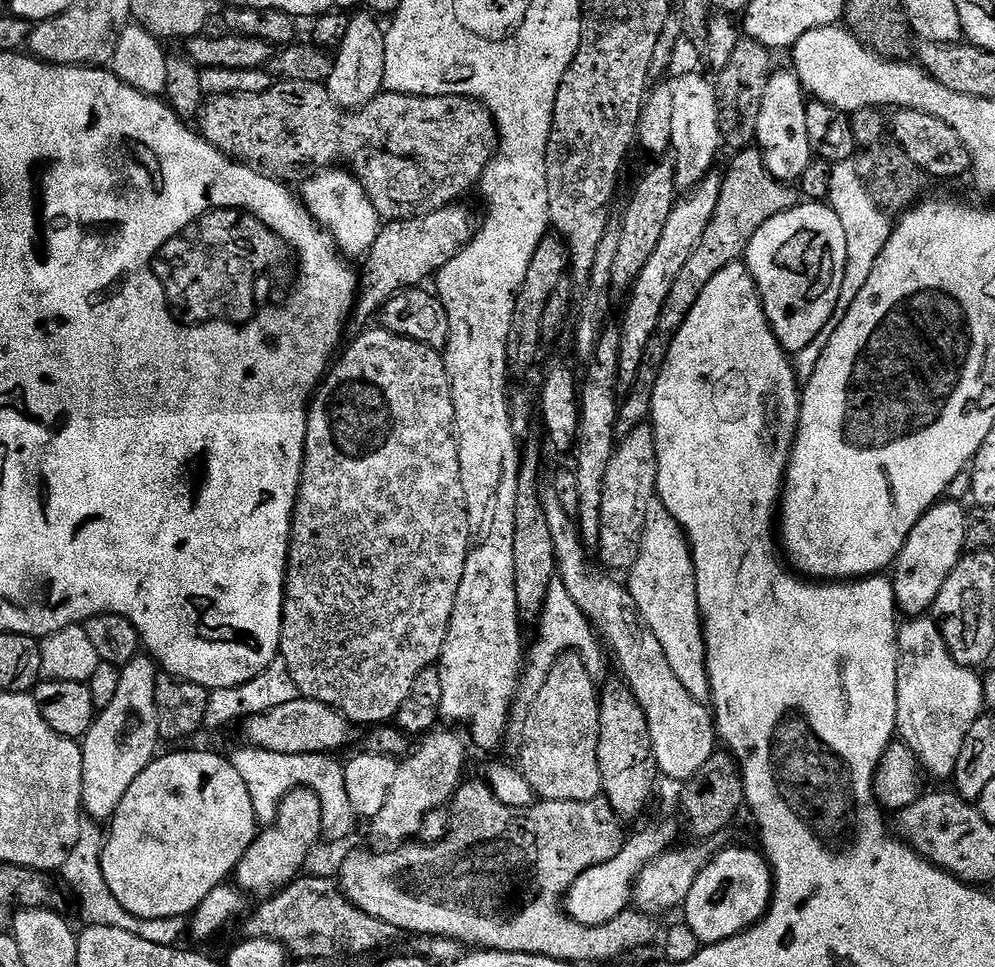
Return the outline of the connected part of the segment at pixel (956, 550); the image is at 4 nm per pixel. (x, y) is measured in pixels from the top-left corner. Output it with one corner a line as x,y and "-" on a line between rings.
944,503
933,504
918,518
914,530
910,530
902,550
896,556
891,569
893,572
890,572
899,611
908,618
927,613
935,605
942,582
946,582
950,570
954,570
966,548
965,509
960,509
956,504

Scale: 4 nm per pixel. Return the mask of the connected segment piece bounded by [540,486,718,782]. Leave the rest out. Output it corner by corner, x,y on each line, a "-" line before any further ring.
541,487
540,502
554,542
555,575
595,629
607,655
616,659
619,679
632,691
638,706
642,706
659,775
687,782
718,751
718,733
709,705
696,700
678,682
670,662
666,662
666,654
662,654
662,646
658,646
658,638
644,624
627,587
621,581
619,584
608,576
599,576
588,565
589,549
580,538
574,517
562,510
555,487

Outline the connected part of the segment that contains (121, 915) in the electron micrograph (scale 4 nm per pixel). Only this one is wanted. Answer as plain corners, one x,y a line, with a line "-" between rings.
88,826
81,827
80,837
75,847
68,853
60,868
60,874
63,874
67,884
71,886
80,900
80,914
84,920
83,923
88,926
109,925
114,929
127,930
130,934
145,939
146,942
173,947
183,932
185,935
188,928
187,921
183,917
142,919
125,910
106,886
102,874
100,849
103,847
103,841
102,832
99,832
98,829
88,828

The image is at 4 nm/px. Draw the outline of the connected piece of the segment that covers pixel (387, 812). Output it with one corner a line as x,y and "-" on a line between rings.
433,730
427,733
419,741
421,744
416,749
413,747
397,763
394,783
390,785
390,794
386,794
386,803
371,821
372,832
378,839
392,840
388,842
408,842
419,837
416,835
419,834
424,819
435,808
442,807
444,803
445,807
455,797
465,779
464,759
468,756
469,745
463,735
460,737
456,732
440,731

